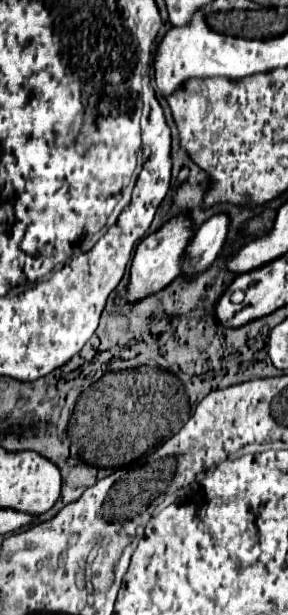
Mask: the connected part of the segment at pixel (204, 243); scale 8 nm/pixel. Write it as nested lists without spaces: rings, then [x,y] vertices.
[[[218,212],[198,228],[192,246],[188,246],[188,260],[190,258],[198,260],[196,270],[206,270],[212,264],[212,260],[220,254],[228,236],[228,226],[230,226],[230,216]]]

